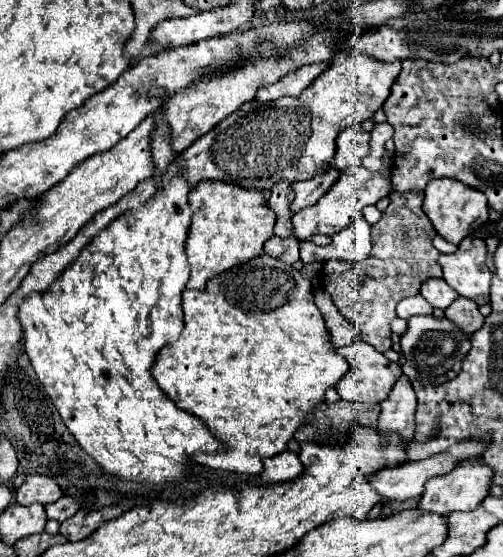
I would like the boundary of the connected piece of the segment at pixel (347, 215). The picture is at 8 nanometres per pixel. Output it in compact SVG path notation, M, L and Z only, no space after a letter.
M352 166L340 172L340 178L336 180L336 184L320 198L318 204L314 204L312 208L304 208L300 212L296 212L292 216L292 234L296 238L310 240L314 234L336 234L342 228L346 228L348 224L352 224L352 220L356 220L358 216L362 216L362 210L370 204L376 204L380 198L388 196L392 192L392 182L390 176L382 176L380 172L370 172L364 166Z

